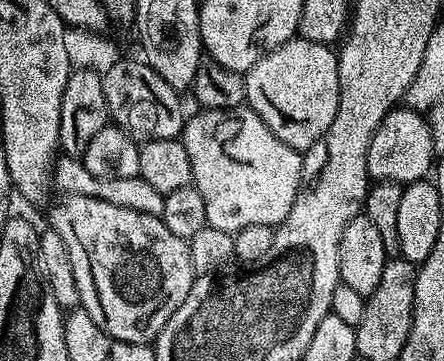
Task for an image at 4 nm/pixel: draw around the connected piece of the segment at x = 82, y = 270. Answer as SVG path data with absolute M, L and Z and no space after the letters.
M62 195L48 205L48 227L59 234L71 254L71 271L75 274L75 286L79 286L80 307L111 338L128 344L149 344L156 341L167 318L179 310L183 298L191 290L193 267L189 245L183 238L175 238L161 217L139 214L139 210L123 210L123 206L111 206L111 202L99 202L99 198Z

